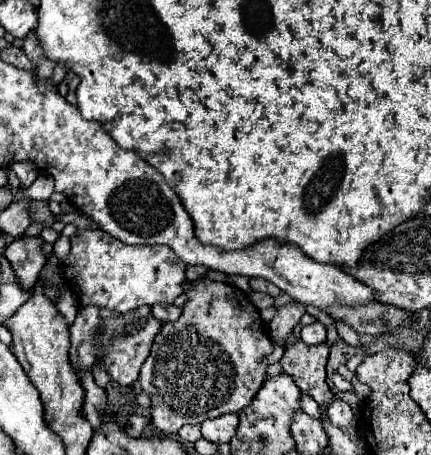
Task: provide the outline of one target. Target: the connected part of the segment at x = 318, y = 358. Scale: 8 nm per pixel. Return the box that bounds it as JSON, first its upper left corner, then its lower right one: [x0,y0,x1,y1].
[282,340,334,404]

